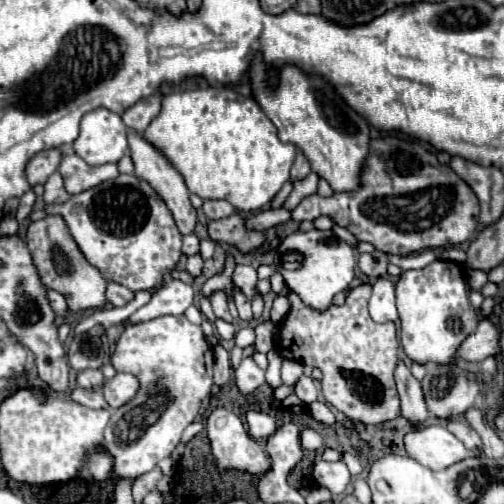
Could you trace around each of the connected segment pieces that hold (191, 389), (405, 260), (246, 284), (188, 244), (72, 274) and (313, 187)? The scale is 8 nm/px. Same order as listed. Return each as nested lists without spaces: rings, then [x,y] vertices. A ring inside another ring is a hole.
[[[163,315],[139,325],[125,327],[111,357],[111,365],[115,367],[115,371],[135,375],[141,385],[131,403],[125,403],[123,407],[113,411],[111,421],[105,429],[105,449],[115,459],[115,475],[119,479],[137,479],[143,473],[155,469],[155,465],[163,457],[169,457],[179,445],[185,427],[197,419],[201,403],[209,397],[213,385],[213,351],[211,345],[205,341],[205,335],[199,325],[187,321],[185,315]]]
[[[425,249],[425,251],[417,253],[417,255],[407,255],[407,257],[393,255],[393,257],[391,257],[391,263],[393,263],[393,265],[399,265],[403,271],[407,271],[407,269],[421,269],[421,267],[433,263],[437,257],[439,257],[437,251]]]
[[[237,265],[235,271],[233,271],[233,283],[249,297],[253,299],[255,295],[255,283],[257,283],[257,271],[253,267],[247,267],[247,265]]]
[[[185,235],[183,237],[183,249],[181,249],[185,255],[193,255],[193,253],[199,253],[199,237],[197,235]]]
[[[47,215],[39,221],[33,221],[25,235],[27,247],[33,255],[35,267],[41,275],[41,281],[47,289],[55,289],[67,297],[71,311],[85,311],[93,307],[103,307],[105,301],[105,279],[103,275],[85,259],[79,251],[75,239],[67,231],[67,223],[61,215]]]
[[[309,173],[305,179],[293,181],[293,189],[291,189],[289,197],[285,199],[283,207],[285,207],[287,211],[293,211],[293,209],[299,205],[299,201],[301,201],[303,197],[315,193],[315,191],[317,191],[317,179],[319,179],[317,173]]]

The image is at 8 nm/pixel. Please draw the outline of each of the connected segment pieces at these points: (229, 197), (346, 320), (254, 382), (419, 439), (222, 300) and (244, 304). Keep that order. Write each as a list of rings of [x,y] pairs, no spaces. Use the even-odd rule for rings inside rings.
[[[219,83],[189,87],[183,91],[177,89],[171,95],[165,95],[161,113],[151,121],[143,135],[175,165],[191,193],[201,199],[225,199],[241,213],[255,213],[271,203],[283,183],[289,181],[289,169],[297,155],[295,145],[279,141],[275,125],[261,111],[255,99],[243,97],[241,93],[235,93]]]
[[[363,283],[347,295],[345,305],[333,305],[323,313],[315,313],[307,309],[295,293],[289,293],[289,313],[279,325],[275,349],[285,359],[295,359],[303,365],[321,369],[321,391],[329,405],[355,421],[381,425],[401,415],[399,395],[393,381],[399,339],[393,323],[379,325],[369,317],[369,295],[371,285]]]
[[[251,357],[243,359],[241,365],[235,369],[235,383],[243,395],[249,395],[263,385],[263,371],[255,365]]]
[[[419,425],[403,437],[403,443],[409,457],[433,471],[447,469],[469,457],[463,443],[441,425]]]
[[[215,291],[215,293],[211,293],[209,301],[211,301],[213,311],[215,311],[217,317],[221,317],[221,319],[225,319],[225,321],[229,321],[229,323],[233,321],[233,317],[229,315],[229,309],[227,309],[227,293],[225,293],[225,291]]]
[[[237,291],[237,293],[233,295],[233,301],[235,301],[235,307],[237,307],[237,311],[239,311],[239,319],[251,321],[251,319],[253,319],[253,313],[251,313],[251,303],[249,303],[249,299],[247,299],[241,291]]]

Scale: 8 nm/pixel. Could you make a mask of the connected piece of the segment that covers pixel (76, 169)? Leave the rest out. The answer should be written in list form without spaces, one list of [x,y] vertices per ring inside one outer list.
[[[65,155],[61,159],[59,173],[65,179],[65,189],[71,195],[75,195],[75,193],[87,191],[91,187],[97,187],[99,183],[103,183],[107,179],[115,179],[115,175],[119,175],[119,167],[115,163],[93,167],[93,165],[87,165],[77,155]]]

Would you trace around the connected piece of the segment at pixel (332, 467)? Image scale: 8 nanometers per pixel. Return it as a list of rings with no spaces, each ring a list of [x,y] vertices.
[[[321,459],[313,465],[313,479],[317,485],[327,487],[331,493],[343,493],[351,481],[351,475],[343,461],[329,463]]]

